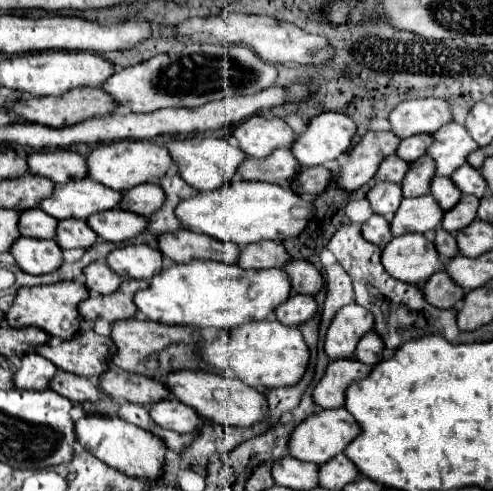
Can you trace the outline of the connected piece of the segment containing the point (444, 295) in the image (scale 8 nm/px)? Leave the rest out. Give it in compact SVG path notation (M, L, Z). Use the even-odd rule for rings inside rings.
M438 271L436 275L432 275L422 287L422 291L424 297L428 297L428 301L440 309L452 309L466 295L464 289L458 283L454 283L446 271Z

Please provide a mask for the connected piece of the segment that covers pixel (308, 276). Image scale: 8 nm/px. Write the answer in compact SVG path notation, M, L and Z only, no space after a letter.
M290 261L284 267L284 271L288 273L288 277L292 281L294 293L316 295L324 285L324 279L322 279L320 271L308 261Z

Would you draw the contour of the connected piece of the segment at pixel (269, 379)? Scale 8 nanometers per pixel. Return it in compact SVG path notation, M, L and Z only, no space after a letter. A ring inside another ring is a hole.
M278 321L246 323L228 333L220 331L216 339L204 341L200 345L200 353L208 365L216 369L228 369L230 375L236 375L240 381L258 391L296 385L304 377L310 363L310 349L304 343L300 329L284 327Z

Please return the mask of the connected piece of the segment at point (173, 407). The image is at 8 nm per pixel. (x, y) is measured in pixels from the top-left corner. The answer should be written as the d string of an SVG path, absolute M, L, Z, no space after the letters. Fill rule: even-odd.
M174 397L152 405L150 415L160 427L178 433L198 433L204 427L204 419L192 407L186 407Z

